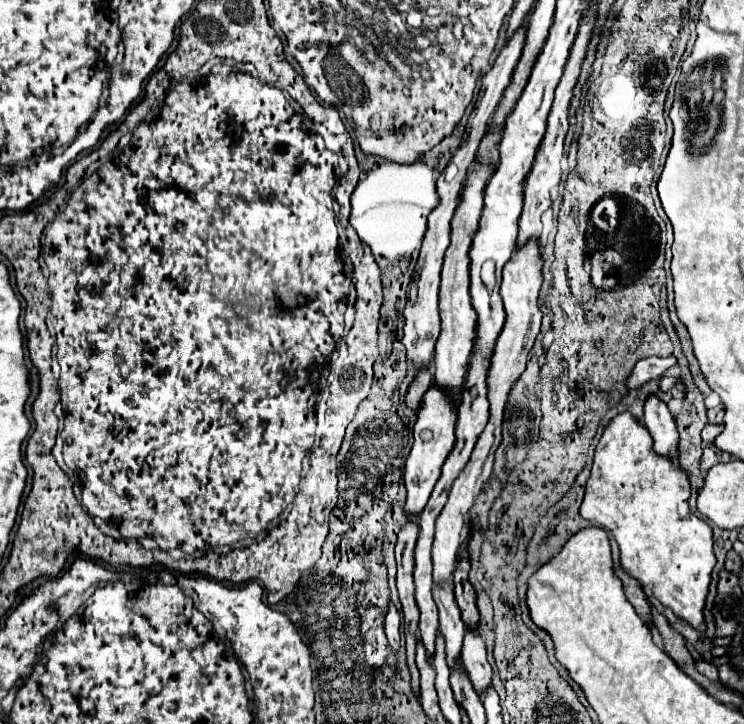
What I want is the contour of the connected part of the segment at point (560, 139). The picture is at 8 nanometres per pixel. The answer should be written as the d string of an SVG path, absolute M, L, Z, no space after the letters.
M592 4L588 8L588 16L586 16L586 22L580 26L578 30L578 36L574 40L574 46L570 50L570 60L564 68L564 76L556 88L556 96L554 96L554 102L552 102L552 108L550 108L550 114L548 114L548 120L546 120L546 132L544 132L544 138L542 138L542 144L538 146L538 152L536 152L536 160L534 160L534 166L532 166L532 172L526 180L526 190L524 190L524 210L522 210L522 216L520 216L520 232L518 232L518 246L526 244L532 236L540 236L542 232L542 222L540 222L540 216L544 210L550 208L552 200L550 200L550 190L556 188L560 184L560 174L562 174L562 146L564 146L564 138L566 138L566 132L568 132L568 106L570 106L570 100L572 100L572 88L578 80L578 74L580 74L580 64L584 60L584 54L586 54L586 46L588 46L588 40L590 40L590 34L592 34L592 28L594 28L594 16L596 16L596 6Z

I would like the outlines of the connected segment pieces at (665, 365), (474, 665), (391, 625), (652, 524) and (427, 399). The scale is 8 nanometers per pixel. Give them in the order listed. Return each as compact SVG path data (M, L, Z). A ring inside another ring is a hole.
M660 356L642 358L642 360L636 362L636 366L632 370L632 376L626 380L626 388L638 388L638 386L642 386L648 380L660 378L674 364L676 364L674 356L666 356L666 358L660 358Z
M466 630L464 648L462 648L462 664L468 672L468 680L472 682L474 690L478 692L478 696L482 696L482 692L486 692L486 688L490 688L492 684L492 668L486 660L484 638L478 630L474 632Z
M390 604L390 610L386 614L386 638L392 652L398 652L400 650L400 616L394 604Z
M650 394L644 404L642 420L644 424L636 420L630 412L622 412L614 416L604 428L604 434L594 450L592 472L586 482L586 496L580 506L580 516L596 526L610 530L620 546L622 568L630 572L642 588L652 592L662 606L672 608L678 618L704 632L702 608L710 586L710 574L716 564L712 552L712 528L710 524L692 514L688 506L688 498L692 492L690 478L682 466L674 466L674 462L668 458L670 452L678 448L678 430L666 402L662 402L656 394Z
M432 386L424 396L418 420L414 424L414 444L404 464L404 486L406 486L404 514L406 518L416 520L418 514L424 510L428 496L434 484L438 482L442 464L446 456L450 454L450 448L454 448L454 424L456 424L456 404L438 386Z

